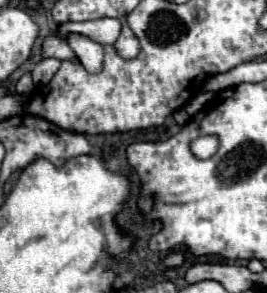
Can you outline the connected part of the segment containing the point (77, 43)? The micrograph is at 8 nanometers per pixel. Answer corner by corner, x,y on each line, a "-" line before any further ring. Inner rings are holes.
72,37
70,47
72,47
72,51
76,53
76,57
80,59
80,63
84,65
84,69
88,73
98,73
102,69
104,51
102,51
100,43
96,43
92,39
86,39
86,37

